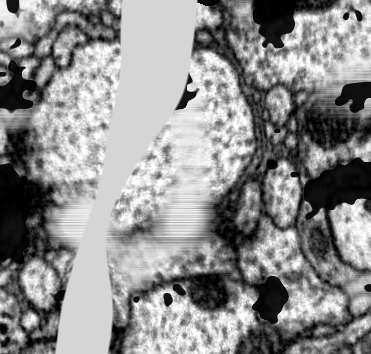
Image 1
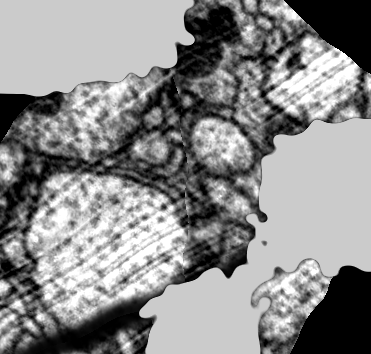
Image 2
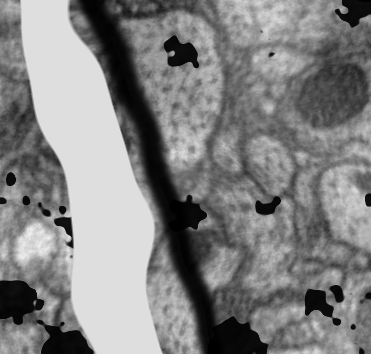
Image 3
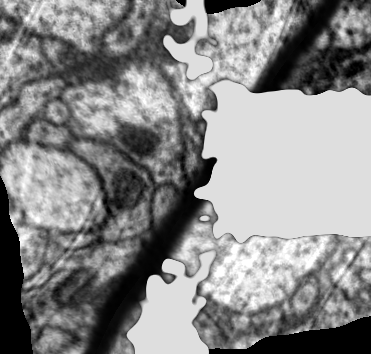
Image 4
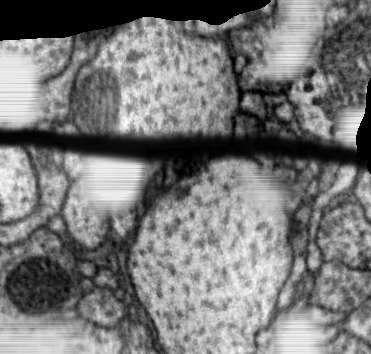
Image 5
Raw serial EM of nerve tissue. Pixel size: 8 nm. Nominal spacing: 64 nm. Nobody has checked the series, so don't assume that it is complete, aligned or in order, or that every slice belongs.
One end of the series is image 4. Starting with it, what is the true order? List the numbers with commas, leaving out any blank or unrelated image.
4, 2, 1, 5, 3

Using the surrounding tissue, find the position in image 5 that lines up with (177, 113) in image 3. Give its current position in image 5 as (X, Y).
(167, 264)

